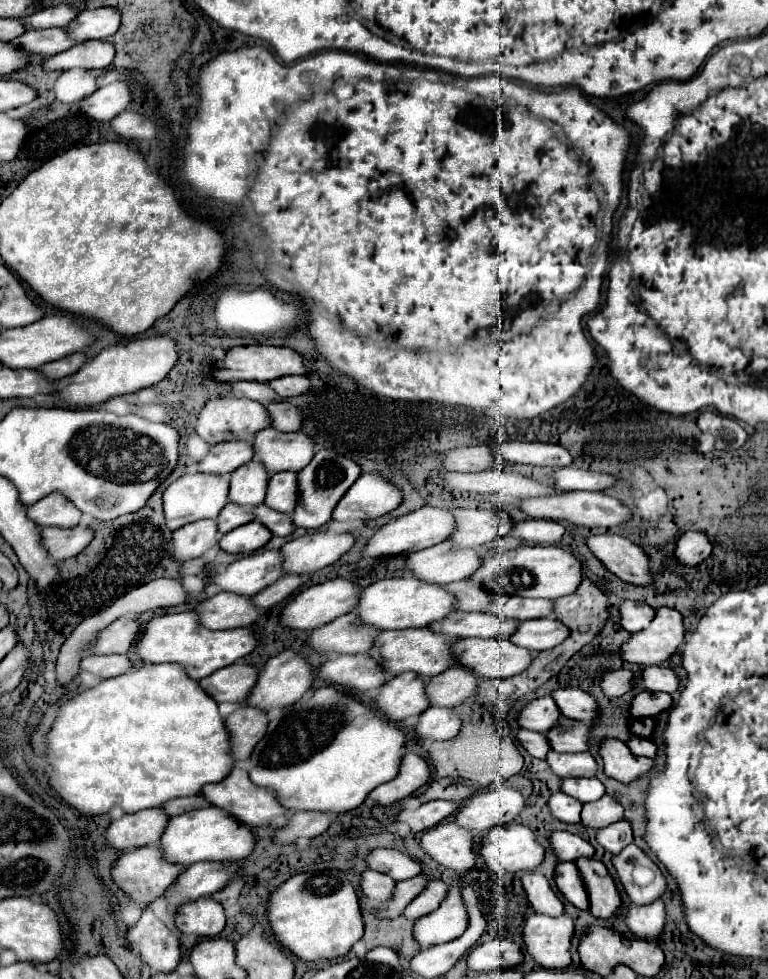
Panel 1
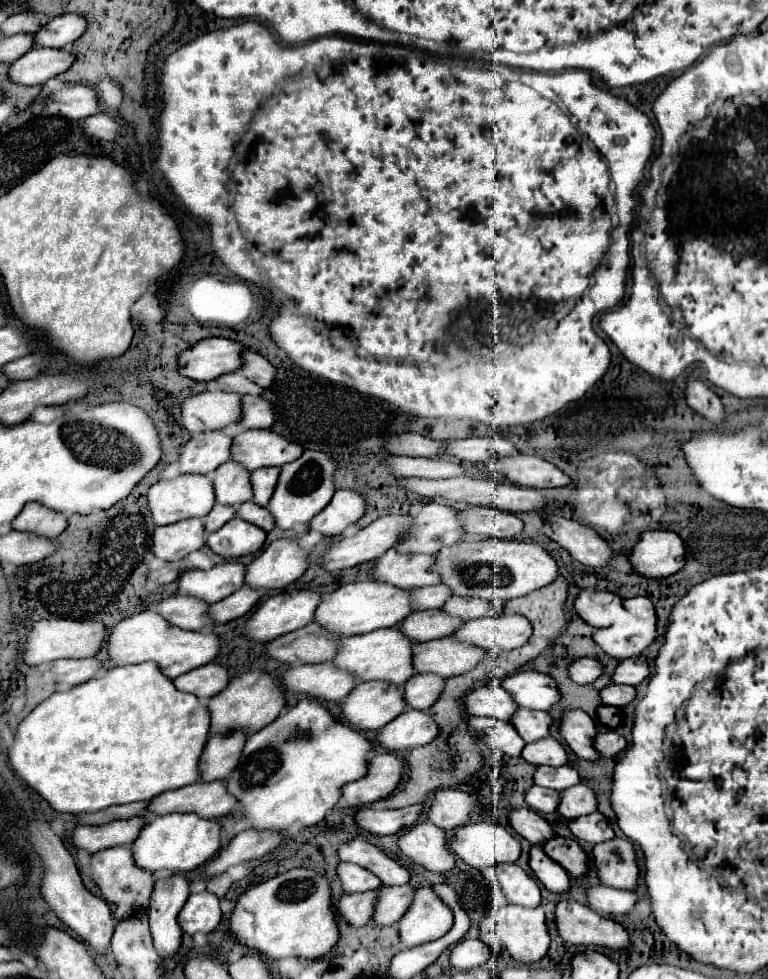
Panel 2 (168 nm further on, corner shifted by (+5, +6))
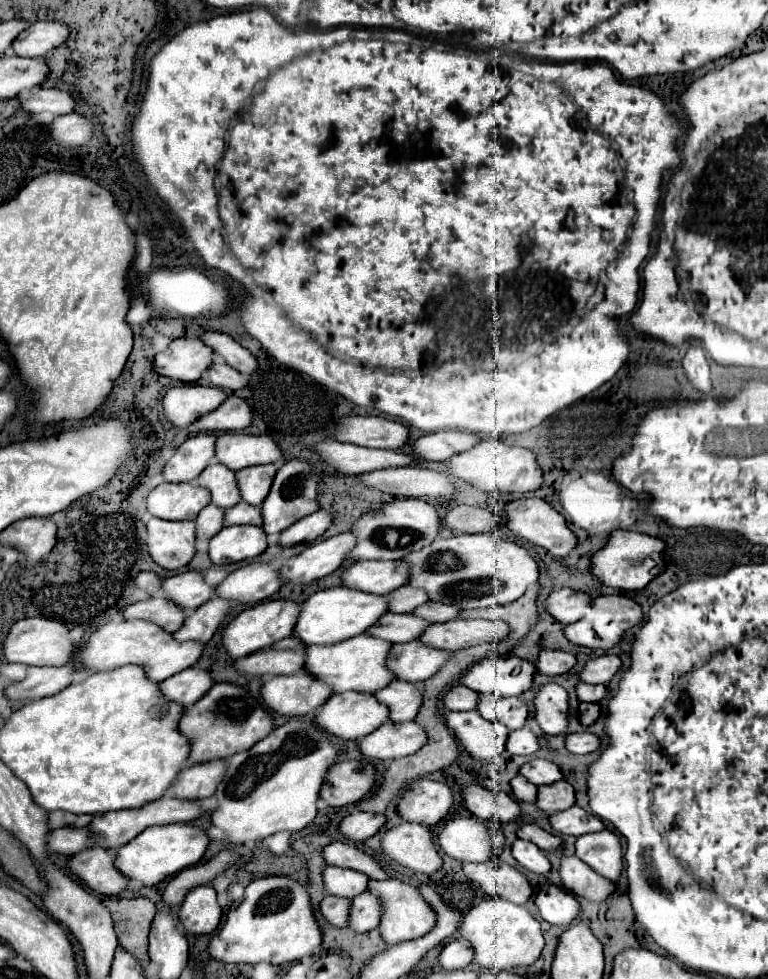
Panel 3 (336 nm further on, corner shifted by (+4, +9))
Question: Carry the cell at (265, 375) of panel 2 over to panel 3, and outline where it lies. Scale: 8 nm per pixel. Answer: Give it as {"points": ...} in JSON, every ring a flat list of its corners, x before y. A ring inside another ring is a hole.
{"points":[[207,331,201,335,201,339,217,353,221,355,229,365,233,365,239,373,251,375,257,369,257,359,243,347,239,345,233,337,217,331]]}

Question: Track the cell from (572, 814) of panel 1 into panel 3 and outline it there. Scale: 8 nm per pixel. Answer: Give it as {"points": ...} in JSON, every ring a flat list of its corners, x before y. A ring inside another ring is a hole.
{"points":[[517,775,511,781,511,787,513,787,513,797,517,801,523,801,523,803,535,803,537,801,537,787,533,783,529,783,525,777]]}

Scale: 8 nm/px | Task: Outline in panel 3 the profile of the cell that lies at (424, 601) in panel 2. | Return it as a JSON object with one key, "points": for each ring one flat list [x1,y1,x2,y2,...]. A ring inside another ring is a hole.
{"points":[[405,585,389,593,389,611,391,613,411,613,421,603,427,603,427,601,429,601,429,595,425,595,425,591,417,591,415,587]]}

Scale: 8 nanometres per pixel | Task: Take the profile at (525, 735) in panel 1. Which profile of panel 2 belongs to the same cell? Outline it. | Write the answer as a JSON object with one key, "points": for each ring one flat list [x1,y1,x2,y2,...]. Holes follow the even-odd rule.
{"points":[[468,718,468,726,474,730,476,738,486,744,492,752,502,752,506,756,518,756,524,748,524,740,516,734,510,722,502,722,496,718]]}

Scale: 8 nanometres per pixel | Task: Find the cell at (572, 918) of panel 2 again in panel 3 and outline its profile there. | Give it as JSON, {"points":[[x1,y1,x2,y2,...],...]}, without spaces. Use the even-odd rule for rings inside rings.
{"points":[[541,885,535,905,539,909,541,919,559,927,569,927,581,915,579,901,569,895,569,891,555,885]]}

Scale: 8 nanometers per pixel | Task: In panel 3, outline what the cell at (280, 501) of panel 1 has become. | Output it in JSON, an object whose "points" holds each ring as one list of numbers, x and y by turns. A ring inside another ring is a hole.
{"points":[[255,465,237,471,237,483,243,501,247,501,249,505,261,505,271,489,275,473,277,465]]}

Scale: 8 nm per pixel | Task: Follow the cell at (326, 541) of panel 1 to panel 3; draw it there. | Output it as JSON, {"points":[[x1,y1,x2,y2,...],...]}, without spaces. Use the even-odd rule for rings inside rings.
{"points":[[249,563,245,567,239,567,231,575,227,575,227,579,217,585,217,595,223,599,237,601,237,603,259,603,259,601,269,599,273,593,277,593,281,585,283,585,281,573,273,569,271,563]]}

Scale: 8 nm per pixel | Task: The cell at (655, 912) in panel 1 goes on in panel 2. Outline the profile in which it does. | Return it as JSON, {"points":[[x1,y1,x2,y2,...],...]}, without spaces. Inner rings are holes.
{"points":[[604,884,586,886,584,892,588,896,588,906,600,912,602,916,628,914,638,900,638,896,630,890,618,890,618,888,610,888]]}

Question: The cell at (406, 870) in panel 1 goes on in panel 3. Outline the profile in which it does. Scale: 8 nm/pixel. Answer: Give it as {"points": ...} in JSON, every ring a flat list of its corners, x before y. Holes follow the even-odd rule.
{"points":[[333,841,323,849,323,857,327,865,337,865,337,867,347,867,365,873,369,879,389,879,391,875,365,851,355,847,353,843,345,841]]}

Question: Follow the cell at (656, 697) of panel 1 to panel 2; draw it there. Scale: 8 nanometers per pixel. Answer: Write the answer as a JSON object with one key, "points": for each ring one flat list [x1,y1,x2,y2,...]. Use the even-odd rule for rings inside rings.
{"points":[[610,684,600,690,600,702,606,706,626,706,628,702,634,700,636,690,632,686,618,686]]}

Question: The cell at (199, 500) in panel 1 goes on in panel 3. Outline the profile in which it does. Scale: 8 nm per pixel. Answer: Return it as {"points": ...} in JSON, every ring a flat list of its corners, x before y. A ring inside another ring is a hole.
{"points":[[197,481,161,483,147,497,147,511,167,521,195,521,205,505,209,505,209,493,197,487]]}

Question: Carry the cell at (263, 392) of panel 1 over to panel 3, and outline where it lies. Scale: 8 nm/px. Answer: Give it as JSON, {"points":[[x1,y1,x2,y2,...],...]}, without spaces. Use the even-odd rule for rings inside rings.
{"points":[[215,357,213,365,207,371,207,377,211,379,211,383,215,387,227,389,227,391,239,391,243,387,247,387,247,377,239,371,235,371,233,367,229,367,227,363,219,363,219,357]]}

